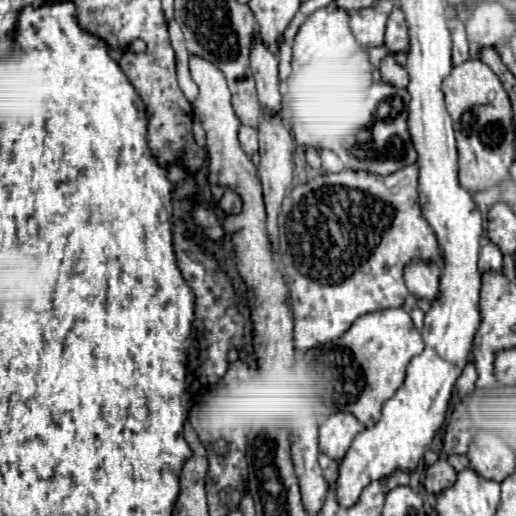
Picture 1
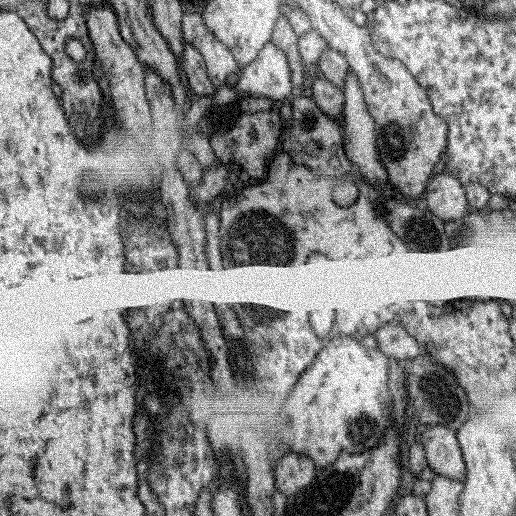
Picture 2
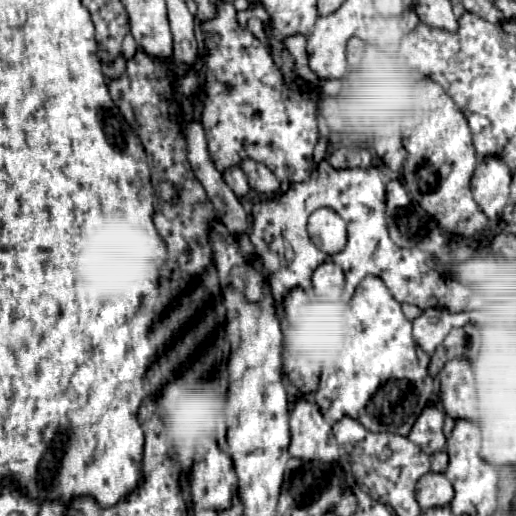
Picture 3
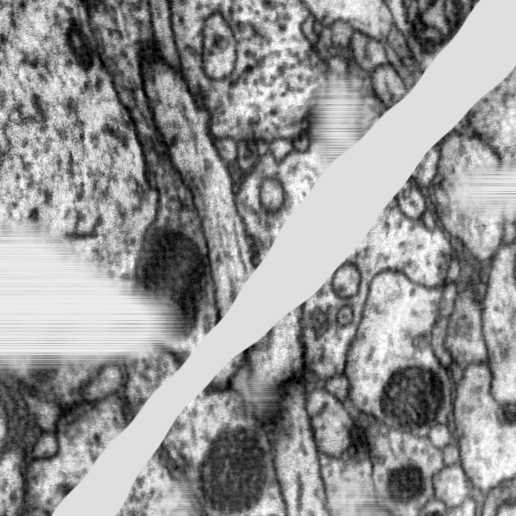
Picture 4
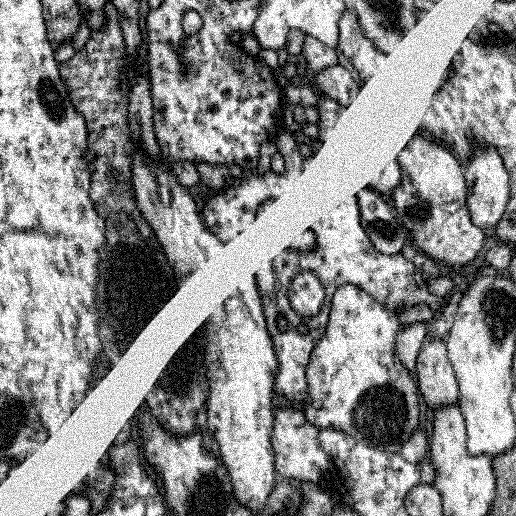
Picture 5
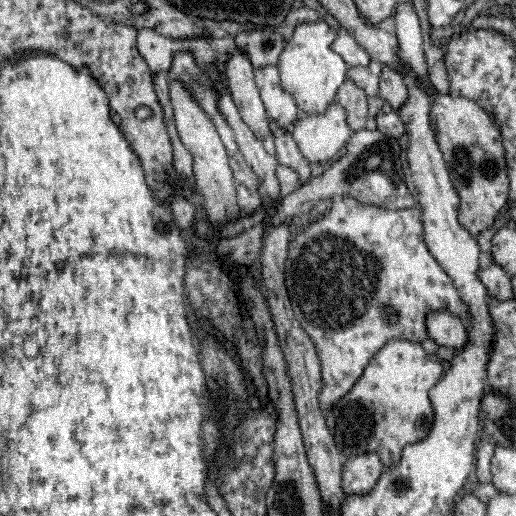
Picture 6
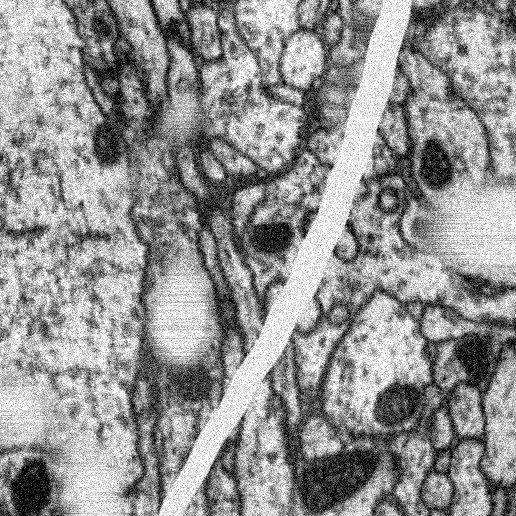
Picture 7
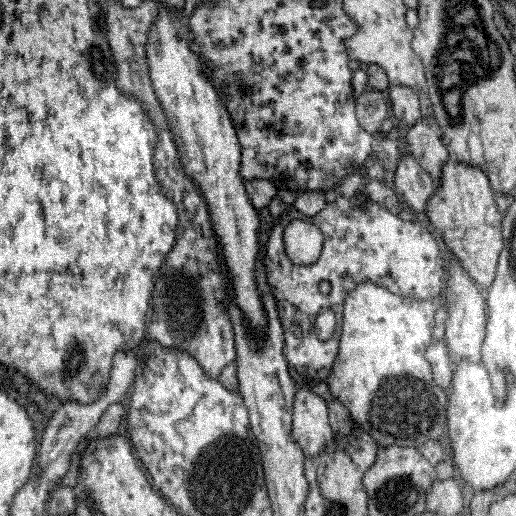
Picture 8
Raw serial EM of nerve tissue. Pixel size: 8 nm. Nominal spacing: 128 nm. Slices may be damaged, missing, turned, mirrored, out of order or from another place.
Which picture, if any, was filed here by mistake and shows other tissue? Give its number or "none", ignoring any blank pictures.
none

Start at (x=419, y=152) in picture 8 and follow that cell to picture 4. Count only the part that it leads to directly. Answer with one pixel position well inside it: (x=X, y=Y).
(x=389, y=86)

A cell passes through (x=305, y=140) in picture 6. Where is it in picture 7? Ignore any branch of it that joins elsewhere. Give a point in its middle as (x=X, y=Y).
(x=303, y=58)

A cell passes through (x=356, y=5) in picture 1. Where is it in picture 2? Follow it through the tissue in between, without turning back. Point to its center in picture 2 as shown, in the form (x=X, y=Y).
(x=299, y=22)

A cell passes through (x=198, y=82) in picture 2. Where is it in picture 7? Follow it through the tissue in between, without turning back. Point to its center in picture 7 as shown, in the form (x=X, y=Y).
(x=204, y=21)

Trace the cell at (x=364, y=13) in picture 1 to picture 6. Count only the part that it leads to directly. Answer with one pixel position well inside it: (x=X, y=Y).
(x=367, y=77)

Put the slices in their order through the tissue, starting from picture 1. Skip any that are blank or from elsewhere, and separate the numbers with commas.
1, 6, 2, 7, 3, 5, 4, 8

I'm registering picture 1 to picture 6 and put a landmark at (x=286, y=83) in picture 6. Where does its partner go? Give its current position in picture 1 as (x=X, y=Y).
(x=301, y=34)

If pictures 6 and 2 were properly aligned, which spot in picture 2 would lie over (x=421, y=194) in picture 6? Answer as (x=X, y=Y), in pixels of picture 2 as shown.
(x=353, y=157)

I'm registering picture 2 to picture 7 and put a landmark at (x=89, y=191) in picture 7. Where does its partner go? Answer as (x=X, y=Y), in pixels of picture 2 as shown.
(x=78, y=219)

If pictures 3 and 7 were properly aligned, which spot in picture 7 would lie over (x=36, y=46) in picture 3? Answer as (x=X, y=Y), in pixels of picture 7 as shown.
(x=25, y=42)

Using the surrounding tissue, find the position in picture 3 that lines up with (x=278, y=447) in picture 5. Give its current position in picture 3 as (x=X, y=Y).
(x=294, y=434)

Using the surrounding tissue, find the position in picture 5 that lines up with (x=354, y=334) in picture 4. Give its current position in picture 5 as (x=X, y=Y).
(x=319, y=352)

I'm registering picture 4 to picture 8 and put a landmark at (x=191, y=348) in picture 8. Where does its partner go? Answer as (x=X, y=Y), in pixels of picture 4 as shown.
(x=177, y=318)

